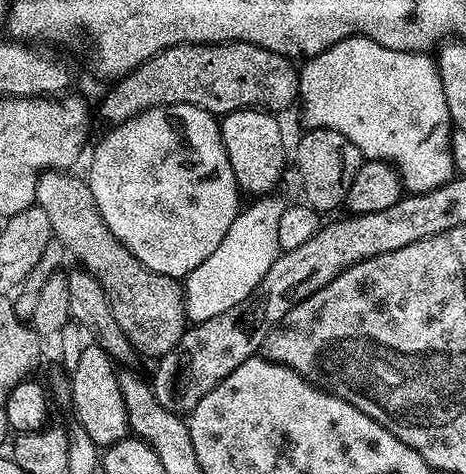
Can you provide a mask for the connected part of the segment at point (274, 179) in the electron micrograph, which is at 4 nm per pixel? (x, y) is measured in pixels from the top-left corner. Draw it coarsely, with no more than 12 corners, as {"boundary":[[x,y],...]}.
{"boundary":[[262,109],[222,116],[240,192],[267,197],[283,175],[283,131]]}

